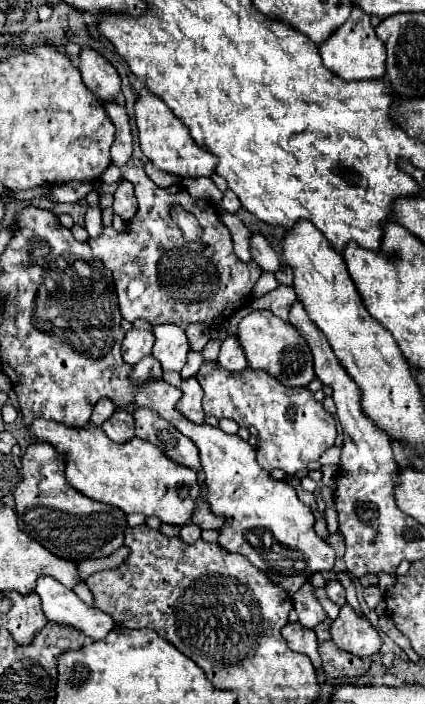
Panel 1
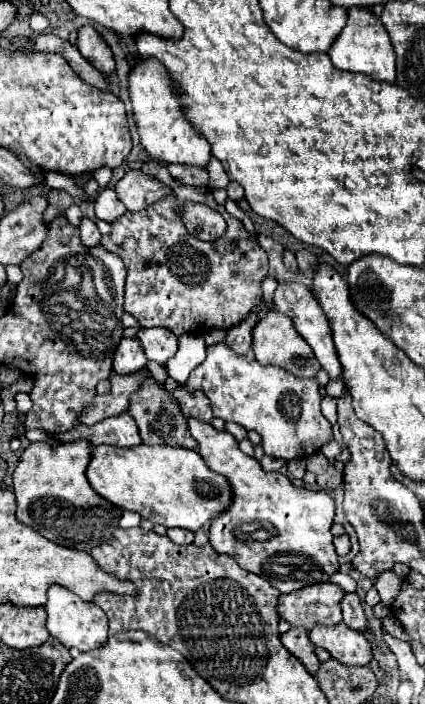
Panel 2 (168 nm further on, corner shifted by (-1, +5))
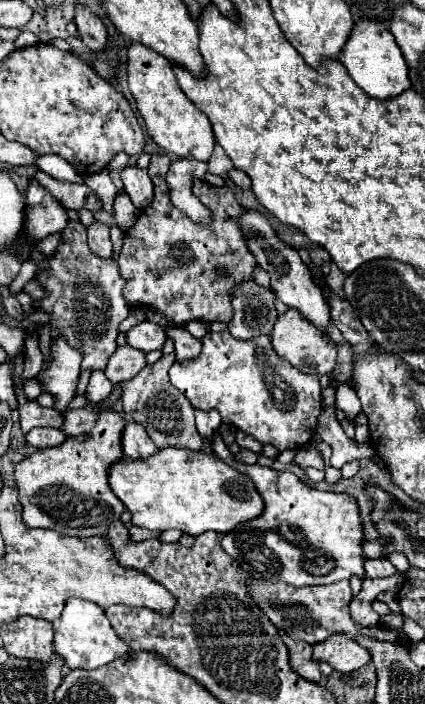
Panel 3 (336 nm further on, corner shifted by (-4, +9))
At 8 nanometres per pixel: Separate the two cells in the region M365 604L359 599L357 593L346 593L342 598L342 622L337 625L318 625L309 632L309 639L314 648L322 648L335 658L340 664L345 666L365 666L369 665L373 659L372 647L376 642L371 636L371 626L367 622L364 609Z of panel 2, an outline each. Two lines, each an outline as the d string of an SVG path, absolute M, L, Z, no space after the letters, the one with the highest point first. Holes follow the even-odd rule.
M346 593L342 598L342 621L347 627L352 630L363 633L365 638L368 638L369 645L373 647L373 643L376 642L375 638L371 636L371 626L367 622L367 616L365 616L364 609L365 604L359 599L357 593Z
M343 621L337 625L318 625L309 632L314 648L322 648L345 666L369 665L373 659L372 647L363 633L347 627Z

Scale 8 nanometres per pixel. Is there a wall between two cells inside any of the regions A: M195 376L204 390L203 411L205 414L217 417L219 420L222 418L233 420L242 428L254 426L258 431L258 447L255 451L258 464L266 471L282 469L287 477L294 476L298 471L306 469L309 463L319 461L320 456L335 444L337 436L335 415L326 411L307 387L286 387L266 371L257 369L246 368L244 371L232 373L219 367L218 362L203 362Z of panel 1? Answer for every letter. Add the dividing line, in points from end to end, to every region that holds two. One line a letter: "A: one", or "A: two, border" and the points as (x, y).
A: one

